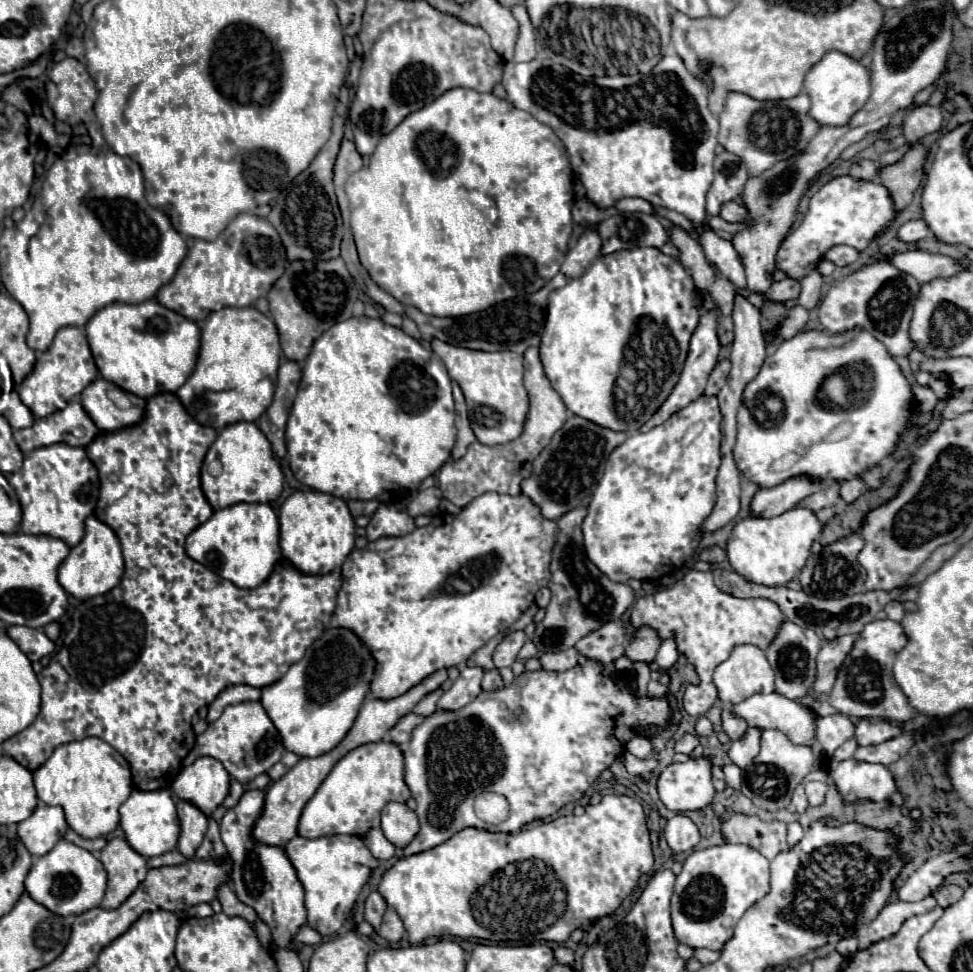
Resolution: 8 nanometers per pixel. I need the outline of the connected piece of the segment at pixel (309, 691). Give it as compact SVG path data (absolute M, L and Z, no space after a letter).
M327 627L301 661L293 663L279 681L263 687L261 703L279 727L287 751L299 757L319 757L337 747L371 689L373 673L375 659L367 645L351 629Z

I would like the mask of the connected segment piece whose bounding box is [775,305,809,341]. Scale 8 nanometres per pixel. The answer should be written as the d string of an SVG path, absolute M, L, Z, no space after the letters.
M795 305L795 307L787 309L787 319L785 319L785 323L775 331L775 341L789 339L789 337L797 335L797 333L803 329L803 325L807 323L807 319L809 319L809 311L807 311L805 307Z

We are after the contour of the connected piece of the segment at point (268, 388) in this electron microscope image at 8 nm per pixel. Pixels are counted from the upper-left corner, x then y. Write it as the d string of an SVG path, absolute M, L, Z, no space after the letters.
M255 307L215 311L207 317L201 331L199 367L195 367L187 383L179 387L177 397L197 423L217 431L237 421L257 421L271 405L279 361L281 345L273 319Z

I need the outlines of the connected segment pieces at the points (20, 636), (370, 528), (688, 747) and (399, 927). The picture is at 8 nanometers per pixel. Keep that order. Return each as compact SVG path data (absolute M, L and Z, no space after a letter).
M23 625L23 627L9 627L7 633L31 661L39 661L41 657L49 655L55 649L53 641L43 633L43 629L31 629Z
M381 505L367 525L367 539L375 541L381 537L401 537L413 529L413 517L409 517L405 511L397 511L393 505Z
M683 735L681 739L675 741L673 749L675 749L675 753L687 753L689 755L697 745L699 745L699 739L695 735Z
M387 909L385 917L383 917L383 925L377 931L383 939L387 939L389 943L397 943L403 935L405 935L405 927L399 919L399 915L393 909Z

